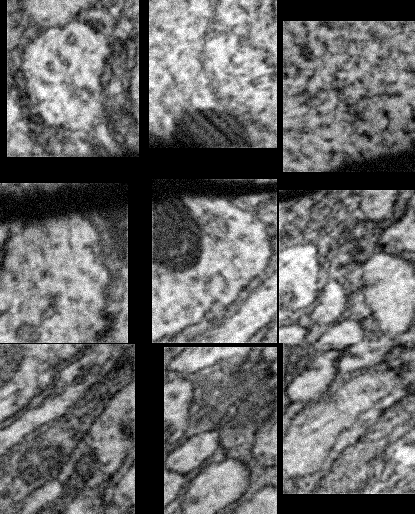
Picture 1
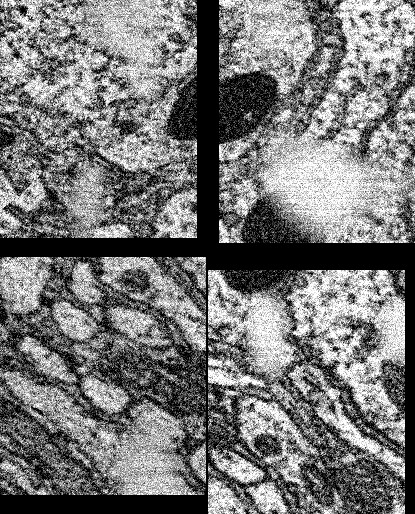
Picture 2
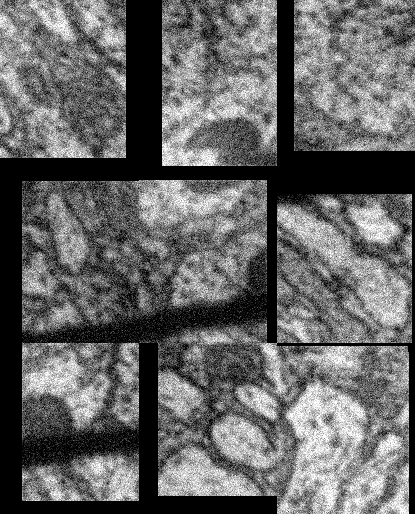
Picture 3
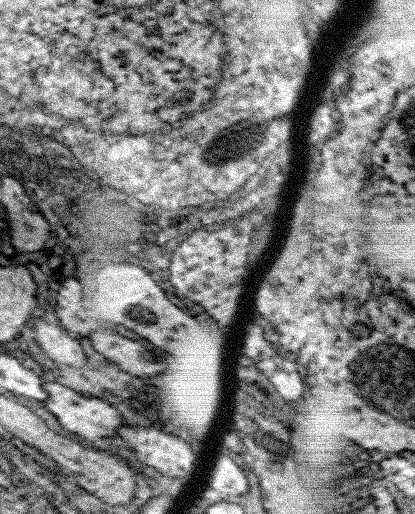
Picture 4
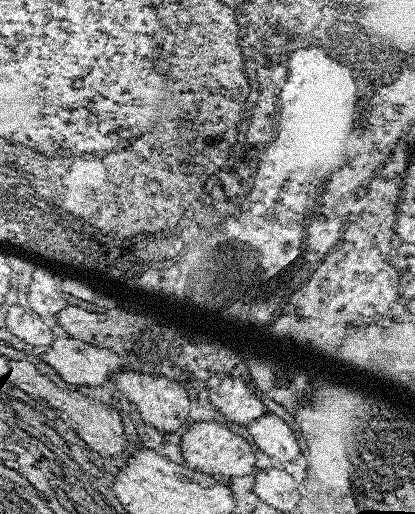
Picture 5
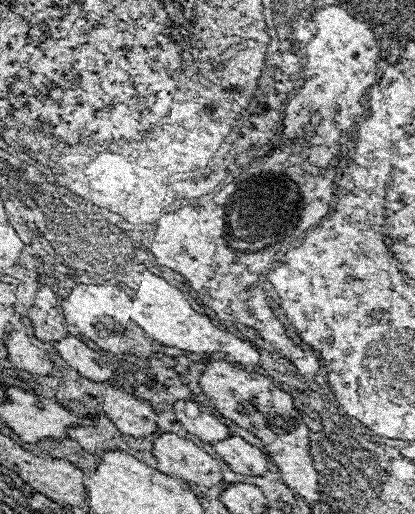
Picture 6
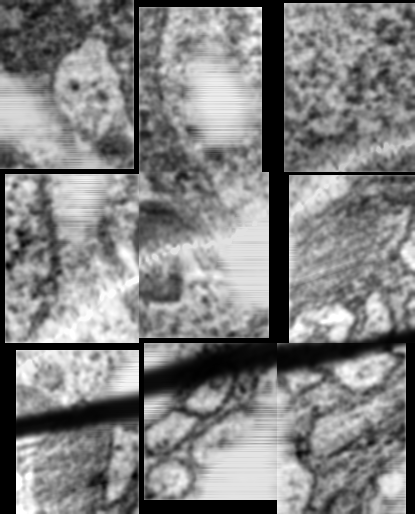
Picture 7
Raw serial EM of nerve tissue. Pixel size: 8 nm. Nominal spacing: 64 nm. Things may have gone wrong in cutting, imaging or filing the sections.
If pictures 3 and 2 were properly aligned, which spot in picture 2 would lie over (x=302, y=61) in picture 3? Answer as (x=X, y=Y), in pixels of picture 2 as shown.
(x=7, y=52)

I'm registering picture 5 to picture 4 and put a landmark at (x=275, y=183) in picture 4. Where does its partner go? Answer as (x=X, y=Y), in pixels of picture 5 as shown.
(x=217, y=212)

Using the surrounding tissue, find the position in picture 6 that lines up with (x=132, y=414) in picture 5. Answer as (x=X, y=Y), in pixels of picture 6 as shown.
(x=108, y=426)

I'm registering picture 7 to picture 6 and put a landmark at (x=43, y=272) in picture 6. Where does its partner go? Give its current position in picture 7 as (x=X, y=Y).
(x=371, y=281)

